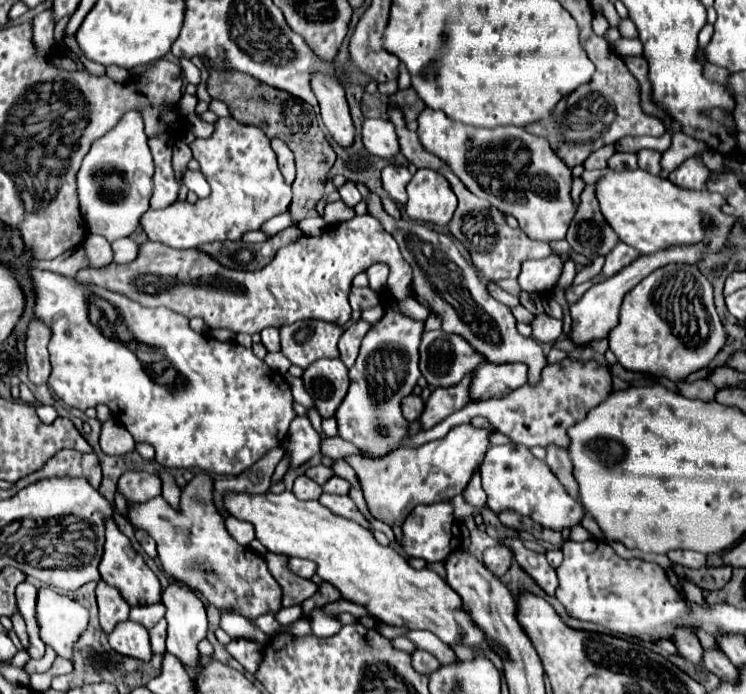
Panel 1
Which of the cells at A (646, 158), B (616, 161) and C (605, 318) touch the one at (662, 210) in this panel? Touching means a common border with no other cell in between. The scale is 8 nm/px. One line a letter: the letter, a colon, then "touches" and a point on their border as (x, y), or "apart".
A: touches (647, 171)
B: touches (622, 170)
C: touches (678, 245)

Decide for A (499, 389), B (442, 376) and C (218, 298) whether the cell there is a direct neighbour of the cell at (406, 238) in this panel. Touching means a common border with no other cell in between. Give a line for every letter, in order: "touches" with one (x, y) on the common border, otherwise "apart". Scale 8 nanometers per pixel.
A: touches (512, 363)
B: touches (466, 341)
C: touches (398, 247)

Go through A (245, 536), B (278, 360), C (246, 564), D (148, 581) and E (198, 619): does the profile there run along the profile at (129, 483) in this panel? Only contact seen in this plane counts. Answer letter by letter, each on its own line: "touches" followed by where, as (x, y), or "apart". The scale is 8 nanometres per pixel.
A: apart
B: apart
C: touches (143, 502)
D: apart
E: apart

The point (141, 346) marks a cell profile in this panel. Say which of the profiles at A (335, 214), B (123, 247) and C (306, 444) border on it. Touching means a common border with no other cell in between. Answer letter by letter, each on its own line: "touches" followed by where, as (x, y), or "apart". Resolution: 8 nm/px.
A: apart
B: apart
C: touches (288, 429)

